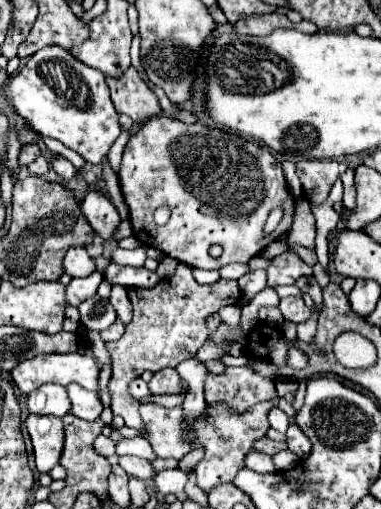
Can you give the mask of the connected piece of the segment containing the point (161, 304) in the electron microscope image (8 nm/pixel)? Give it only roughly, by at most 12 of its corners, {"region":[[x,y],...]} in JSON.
{"region":[[191,268],[129,288],[133,320],[107,342],[111,410],[141,430],[129,384],[195,356],[237,280]]}

